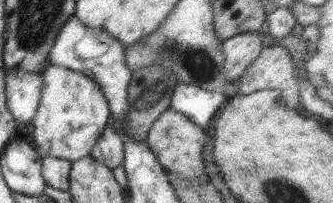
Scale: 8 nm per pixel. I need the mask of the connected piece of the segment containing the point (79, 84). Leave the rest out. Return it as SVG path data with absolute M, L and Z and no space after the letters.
M48 64L41 74L43 87L31 133L38 154L42 158L60 157L71 162L90 155L110 118L109 102L105 95L95 80L64 66Z

